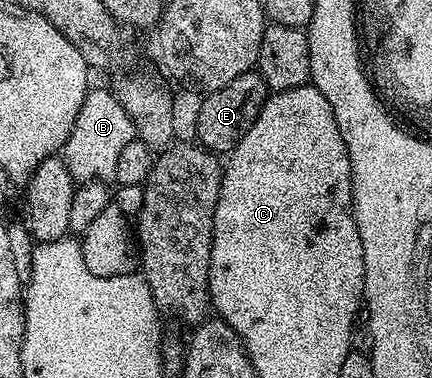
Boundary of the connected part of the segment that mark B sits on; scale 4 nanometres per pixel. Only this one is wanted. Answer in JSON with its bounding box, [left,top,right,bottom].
[62,88,137,182]

